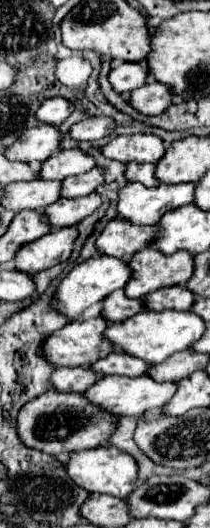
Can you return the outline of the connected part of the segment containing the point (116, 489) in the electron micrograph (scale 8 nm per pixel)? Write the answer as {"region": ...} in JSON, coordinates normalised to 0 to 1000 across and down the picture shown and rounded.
{"region":[[[486,843],[486,847],[333,858],[333,869],[305,877],[305,884],[314,884],[314,896],[333,900],[333,907],[352,907],[352,915],[371,915],[390,926],[410,926],[429,934],[505,934],[505,938],[600,945],[619,938],[619,930],[638,930],[638,922],[648,922],[657,881],[638,877],[638,869],[610,858],[562,854],[533,843]]]}

